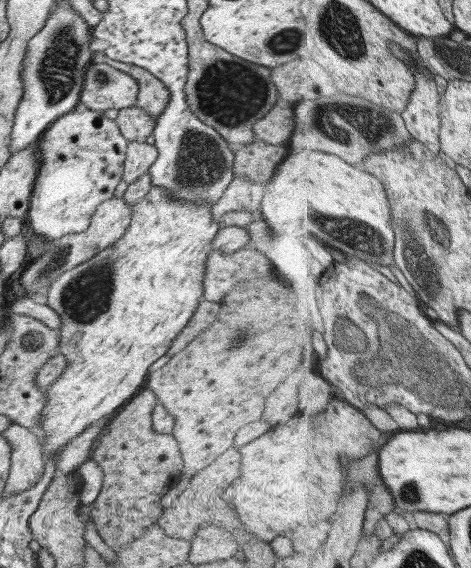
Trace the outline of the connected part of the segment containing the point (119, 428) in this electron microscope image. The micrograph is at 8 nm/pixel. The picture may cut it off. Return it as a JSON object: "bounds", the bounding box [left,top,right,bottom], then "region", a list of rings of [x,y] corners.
{"bounds":[90,388,184,551],"region":[[[150,388],[133,397],[119,412],[111,416],[110,423],[102,430],[90,456],[91,460],[103,468],[104,473],[101,491],[92,503],[92,519],[97,521],[98,534],[114,551],[146,534],[148,528],[154,525],[164,512],[161,498],[181,479],[184,461],[177,440],[172,434],[157,434],[152,427],[152,411],[157,404],[158,399]]]}

